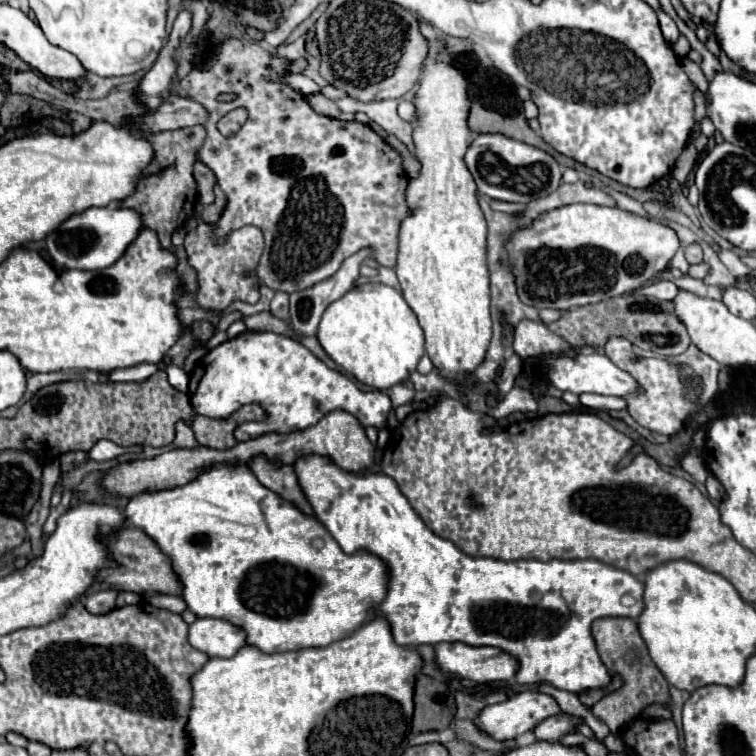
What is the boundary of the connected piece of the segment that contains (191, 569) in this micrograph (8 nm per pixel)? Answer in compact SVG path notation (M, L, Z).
M216 464L216 466L200 472L200 476L196 480L192 480L184 486L178 486L172 490L138 494L124 508L124 516L126 516L128 524L142 526L142 530L146 530L146 534L150 534L150 538L154 538L154 542L158 542L158 548L170 558L172 570L178 576L178 582L182 586L182 598L188 604L188 610L192 610L198 618L222 618L222 620L242 628L246 632L246 644L258 648L264 654L318 648L318 646L328 646L336 640L342 640L342 638L350 636L358 626L362 626L368 620L368 608L380 604L382 598L386 596L388 574L386 574L386 566L380 558L376 558L374 554L368 554L368 552L344 554L342 548L338 546L338 542L330 536L330 532L314 516L302 514L294 504L286 502L278 494L264 488L256 480L256 476L252 474L252 470L248 466Z

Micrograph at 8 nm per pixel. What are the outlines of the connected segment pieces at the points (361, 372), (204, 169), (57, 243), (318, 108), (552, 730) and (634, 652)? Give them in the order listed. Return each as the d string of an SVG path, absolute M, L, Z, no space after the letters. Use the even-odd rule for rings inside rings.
M378 282L352 288L340 300L332 302L322 314L316 338L338 366L376 390L388 390L404 382L424 354L424 332L412 308L400 292Z
M196 162L194 164L194 180L196 180L196 184L198 184L198 198L200 198L200 204L212 204L214 202L214 192L212 192L212 188L214 188L214 184L216 184L216 176L214 176L214 172L208 168L208 166L204 166L202 162Z
M104 206L88 208L80 214L72 214L46 238L46 250L56 270L100 270L114 264L126 248L134 242L142 228L142 220L134 210Z
M314 94L314 96L308 96L306 100L308 100L308 104L312 106L312 110L314 110L314 112L318 112L318 114L322 114L322 116L328 116L328 118L336 118L336 116L340 114L340 110L336 108L336 104L334 104L332 100L324 98L322 94Z
M564 712L556 714L556 716L550 716L546 720L542 720L532 732L536 736L536 740L546 740L546 742L556 742L560 740L564 734L568 732L574 732L574 726L582 722L580 718L576 716L568 716Z
M600 618L592 624L592 636L596 640L598 654L600 654L602 662L606 664L606 668L624 678L622 690L618 690L614 694L606 694L604 700L598 700L592 706L594 716L600 718L602 722L606 722L612 732L618 732L620 726L624 726L626 722L630 722L632 718L642 714L642 710L648 704L654 704L654 702L666 704L668 702L668 682L662 676L662 672L656 668L656 664L650 660L646 644L640 638L636 620L632 620L632 618Z

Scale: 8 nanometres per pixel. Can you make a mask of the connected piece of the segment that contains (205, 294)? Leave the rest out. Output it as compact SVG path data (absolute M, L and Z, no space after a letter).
M200 222L194 230L190 230L184 238L184 250L188 256L188 264L194 268L198 276L198 290L196 290L196 304L204 310L224 312L234 300L256 304L260 298L260 280L254 274L260 262L264 248L262 232L254 226L242 226L232 230L224 242L218 240L214 226Z

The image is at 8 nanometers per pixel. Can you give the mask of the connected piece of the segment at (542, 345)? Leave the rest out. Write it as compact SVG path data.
M520 320L514 327L512 348L522 358L538 358L546 354L558 354L570 348L566 340L548 330L542 322Z

